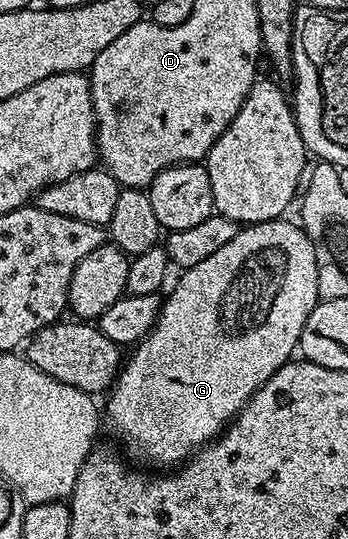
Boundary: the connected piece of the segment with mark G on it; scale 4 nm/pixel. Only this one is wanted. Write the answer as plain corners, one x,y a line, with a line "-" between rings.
276,220
273,222
253,222
244,225
229,240
229,244
224,244
213,256
201,260
201,264
193,264
193,268
182,271
178,276
179,283
171,290
168,298
162,299
159,307
159,321
147,337
143,338
126,355
125,361
119,367
119,375
115,377
115,384
111,387
107,398
107,410
105,406
105,422
111,425
111,430
127,445
127,450
140,462
138,465
159,466
155,468
175,468
187,461
197,448
202,448
209,442
215,441
233,419
245,408
245,404
251,399
266,382
282,368
286,362
292,361
296,353
299,337
303,331
305,320
309,320
309,312
321,300
317,292
317,272
321,265
321,258
315,255
316,243
303,229
302,225
294,221

